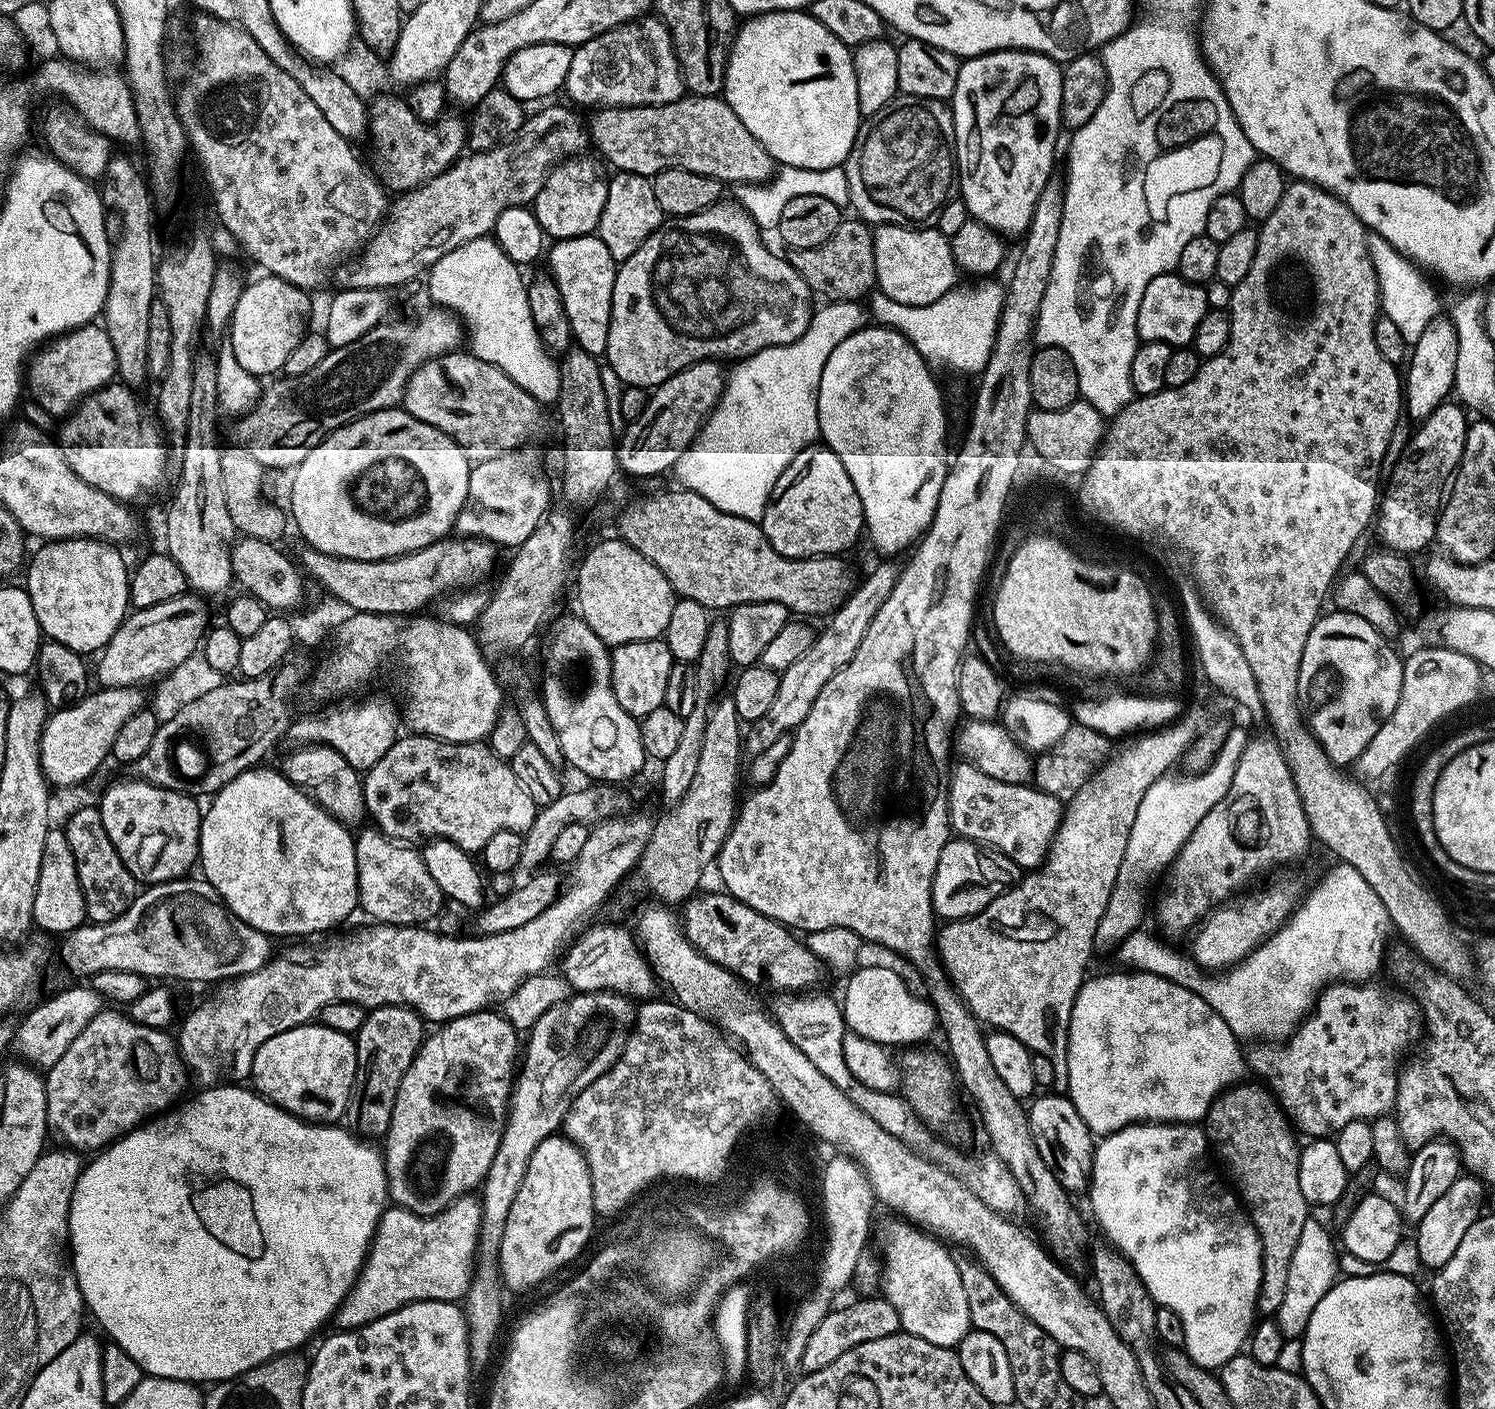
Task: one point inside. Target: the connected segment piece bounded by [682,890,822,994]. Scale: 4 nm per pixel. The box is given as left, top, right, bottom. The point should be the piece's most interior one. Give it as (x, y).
(757, 950)

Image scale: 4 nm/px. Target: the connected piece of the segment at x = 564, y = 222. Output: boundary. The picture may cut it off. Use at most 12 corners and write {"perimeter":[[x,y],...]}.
{"perimeter":[[585,158],[549,172],[534,201],[545,237],[595,233],[608,180]]}

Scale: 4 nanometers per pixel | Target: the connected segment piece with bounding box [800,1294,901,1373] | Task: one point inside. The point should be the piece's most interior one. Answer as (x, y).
(843, 1328)

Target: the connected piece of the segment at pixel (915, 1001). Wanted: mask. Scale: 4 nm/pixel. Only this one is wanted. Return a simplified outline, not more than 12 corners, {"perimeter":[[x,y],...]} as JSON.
{"perimeter":[[861,965],[840,1005],[853,1035],[925,1043],[935,1008],[894,969]]}

